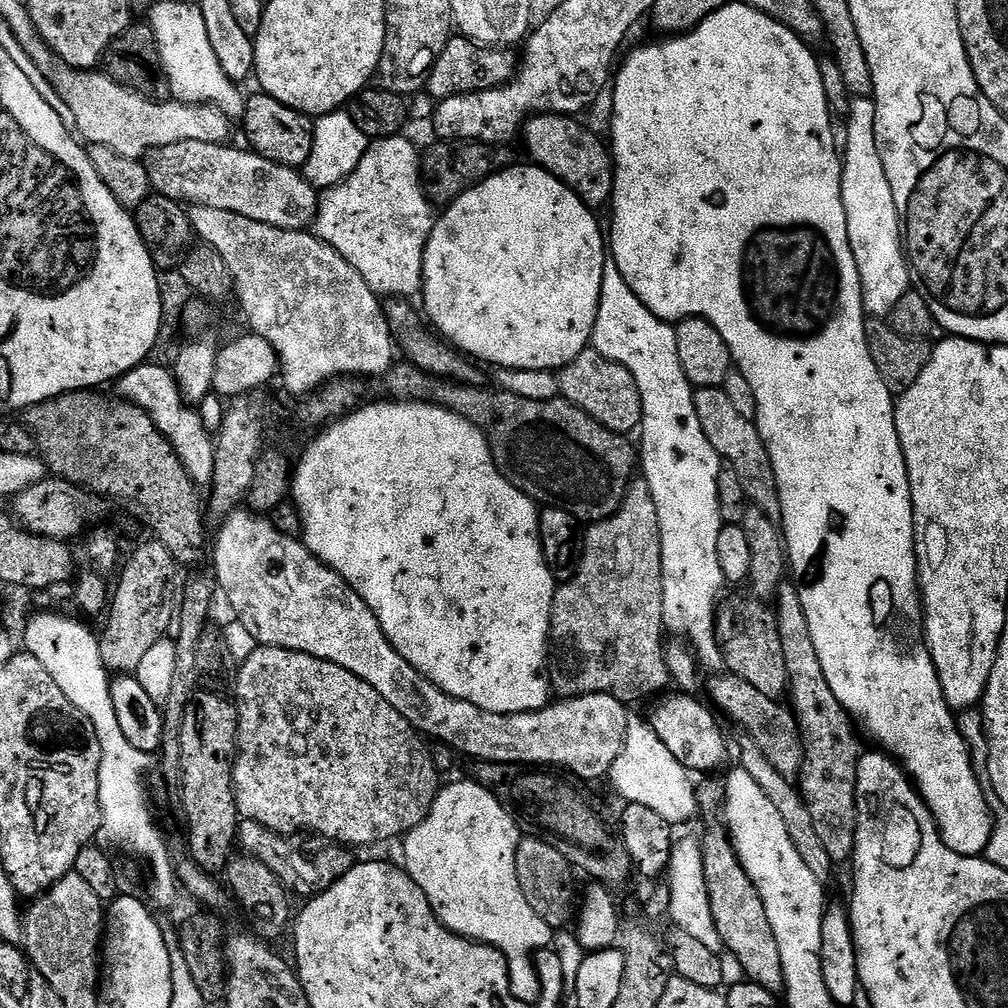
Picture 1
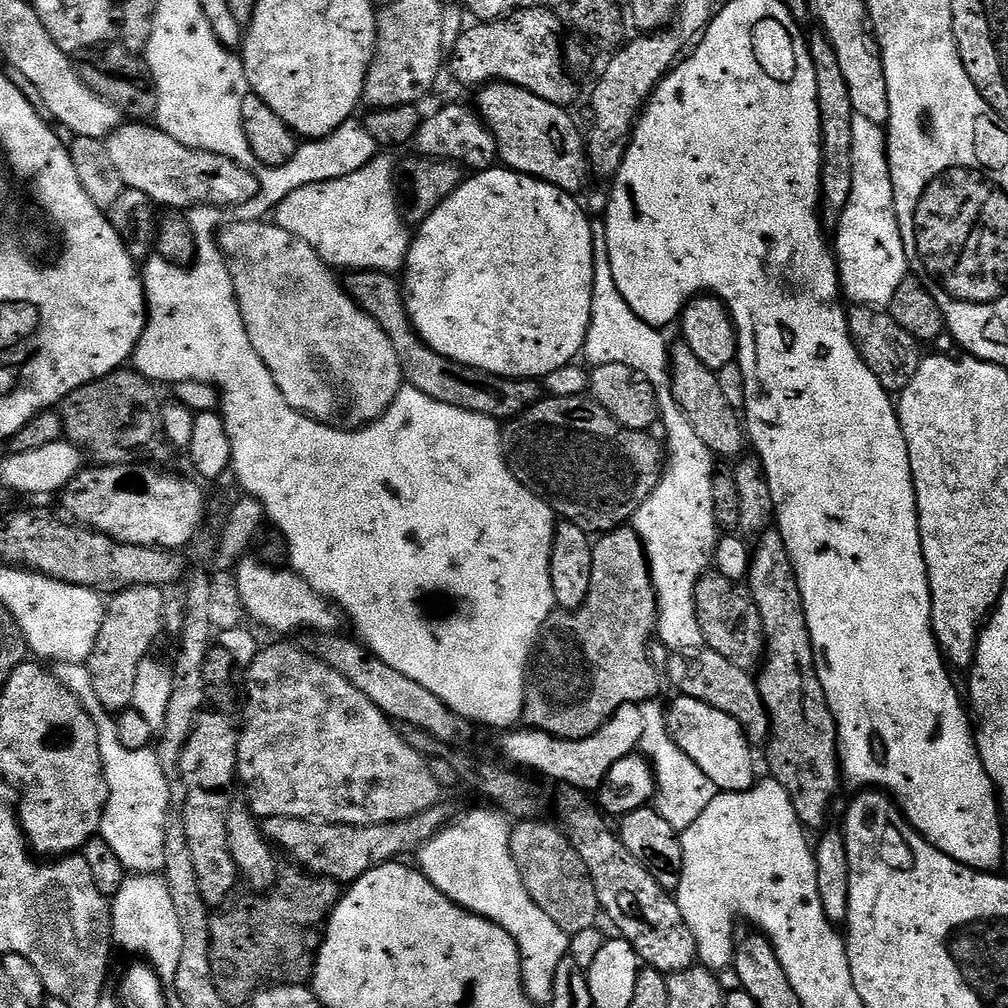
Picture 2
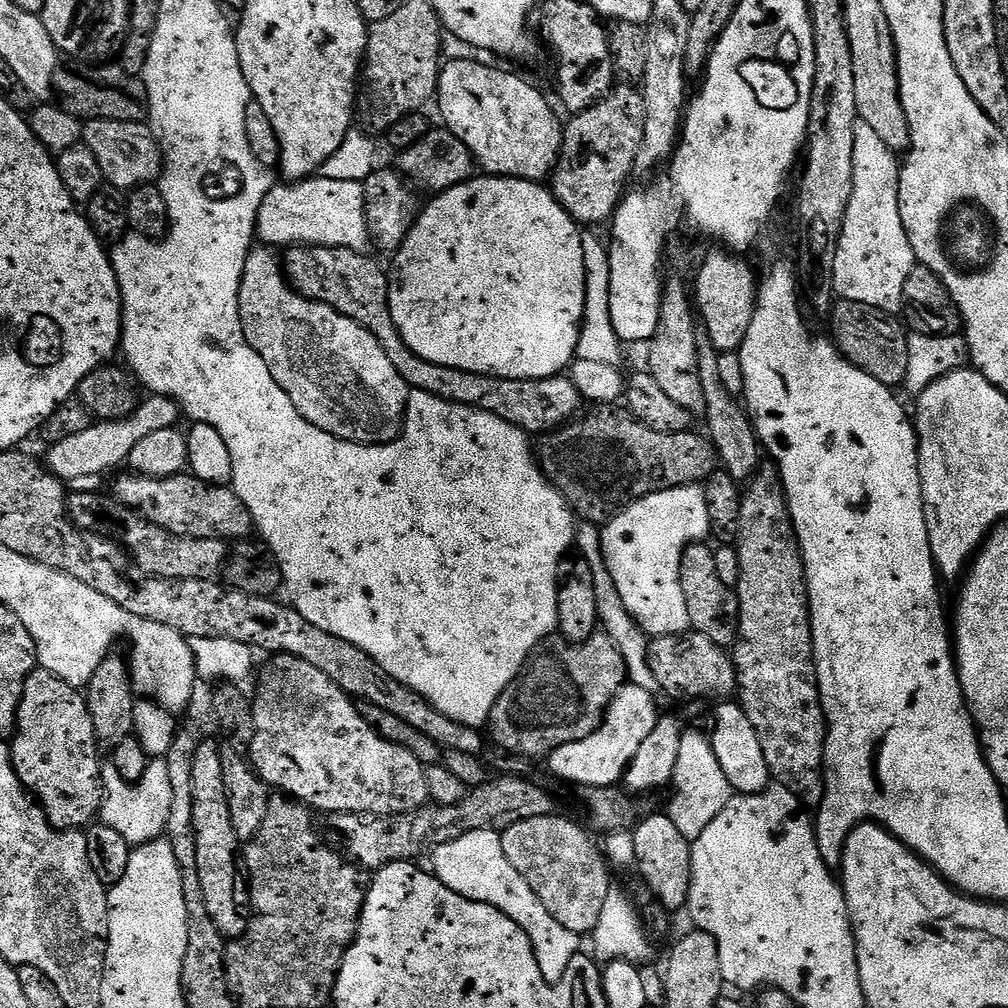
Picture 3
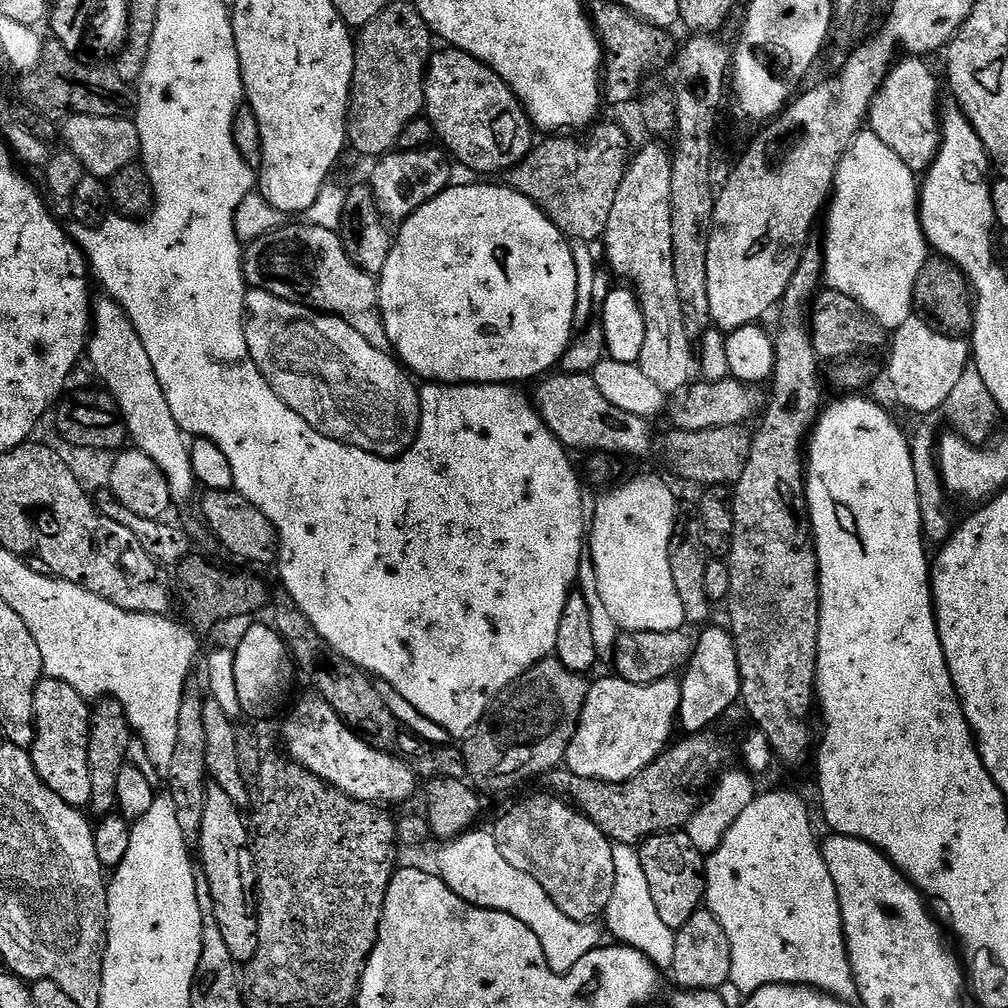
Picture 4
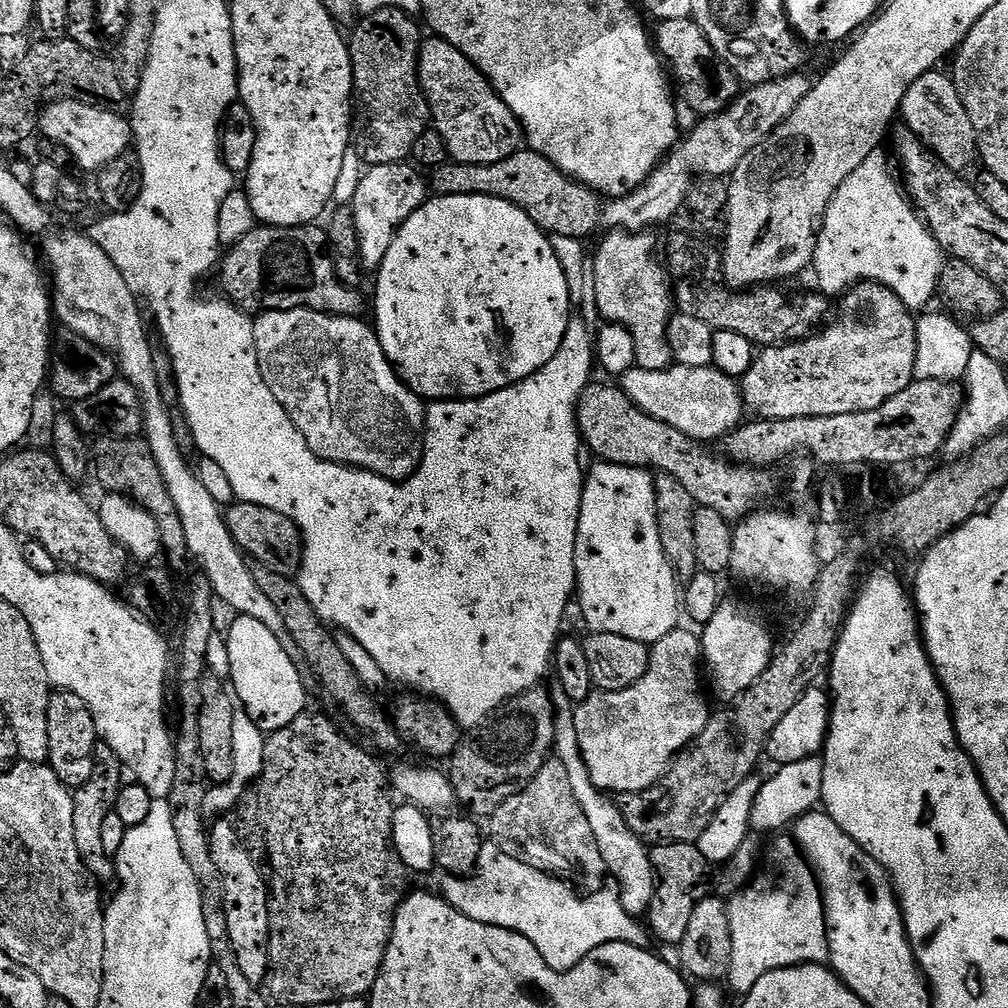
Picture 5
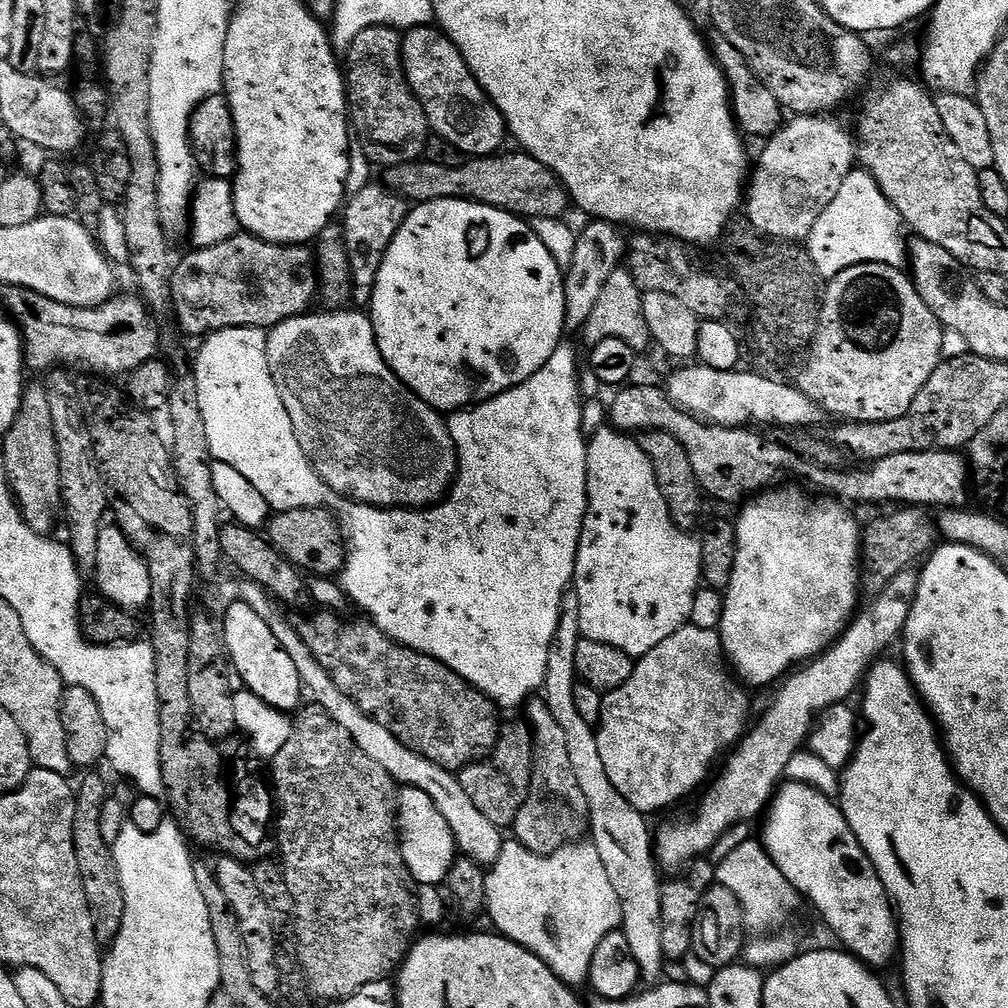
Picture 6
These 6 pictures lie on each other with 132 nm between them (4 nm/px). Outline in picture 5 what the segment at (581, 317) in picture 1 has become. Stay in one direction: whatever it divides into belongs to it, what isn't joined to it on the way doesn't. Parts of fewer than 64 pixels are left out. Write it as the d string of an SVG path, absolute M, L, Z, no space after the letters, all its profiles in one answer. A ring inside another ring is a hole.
M433 195L424 204L406 218L406 222L396 231L394 243L386 253L386 262L382 262L376 280L376 324L374 331L380 337L380 345L388 360L396 369L397 376L403 380L416 396L425 401L433 400L477 400L480 396L494 394L506 386L514 386L530 374L542 370L554 354L558 354L558 346L562 346L562 338L568 329L570 319L570 301L566 274L562 270L562 262L558 262L558 254L554 250L551 239L540 227L529 218L518 206L493 196L438 196Z

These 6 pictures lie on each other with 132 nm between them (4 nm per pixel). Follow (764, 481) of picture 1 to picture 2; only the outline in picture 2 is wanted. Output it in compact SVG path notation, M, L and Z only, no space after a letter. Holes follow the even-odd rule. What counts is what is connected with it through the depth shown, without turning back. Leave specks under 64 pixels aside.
M683 342L673 343L670 348L670 371L672 373L672 393L686 418L690 418L690 426L698 433L698 438L706 442L713 457L732 456L736 458L746 448L746 428L726 398L722 398L722 386L718 386L718 378L713 369L702 366L702 362L694 355L694 350ZM741 451L741 452L740 452ZM740 452L740 453L739 453Z

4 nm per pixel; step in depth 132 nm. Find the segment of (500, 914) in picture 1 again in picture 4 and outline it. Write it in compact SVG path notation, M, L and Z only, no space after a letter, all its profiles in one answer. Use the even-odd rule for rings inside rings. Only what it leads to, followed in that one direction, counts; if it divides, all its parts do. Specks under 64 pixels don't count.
M469 830L455 840L447 841L436 856L435 871L441 880L462 898L479 908L489 908L495 912L505 912L518 922L526 922L534 934L538 934L546 962L554 970L573 968L586 954L601 947L600 932L595 923L584 923L568 918L551 901L542 888L529 874L514 870L498 852L491 831Z

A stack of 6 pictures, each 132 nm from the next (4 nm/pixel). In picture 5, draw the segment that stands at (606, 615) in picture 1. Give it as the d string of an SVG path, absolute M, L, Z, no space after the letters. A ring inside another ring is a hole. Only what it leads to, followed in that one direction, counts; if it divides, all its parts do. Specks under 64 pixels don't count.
M544 686L528 688L500 705L479 728L469 731L450 757L450 779L456 799L476 818L494 815L512 795L517 795L553 755L556 708Z

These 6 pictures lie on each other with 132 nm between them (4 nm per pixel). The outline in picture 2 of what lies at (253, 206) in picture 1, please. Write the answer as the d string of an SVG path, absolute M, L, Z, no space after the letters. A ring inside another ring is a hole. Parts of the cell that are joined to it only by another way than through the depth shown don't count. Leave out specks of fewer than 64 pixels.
M124 122L120 127L116 128L106 137L108 145L108 153L110 154L110 163L114 166L114 170L118 170L118 176L122 178L125 188L133 188L134 190L142 190L142 194L146 194L146 198L150 198L152 203L157 206L163 206L168 210L191 210L197 206L207 206L210 208L219 208L221 210L235 209L237 206L250 202L250 198L256 196L256 191L260 188L260 183L256 181L256 173L251 168L244 168L238 161L231 160L225 156L219 156L213 152L203 152L197 148L187 148L182 146L182 142L178 142L174 138L170 138L170 134L163 132L161 128L157 128L148 122Z

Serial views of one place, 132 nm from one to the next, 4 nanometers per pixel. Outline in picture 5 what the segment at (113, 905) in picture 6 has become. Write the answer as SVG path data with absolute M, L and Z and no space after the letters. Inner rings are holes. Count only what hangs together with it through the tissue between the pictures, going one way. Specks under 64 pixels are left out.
M103 742L97 743L94 754L94 771L91 772L86 786L74 792L74 846L78 846L78 854L86 866L89 876L101 885L116 880L116 866L113 857L106 854L102 846L102 826L106 822L106 814L114 811L118 802L118 794L122 787L122 765L118 754Z

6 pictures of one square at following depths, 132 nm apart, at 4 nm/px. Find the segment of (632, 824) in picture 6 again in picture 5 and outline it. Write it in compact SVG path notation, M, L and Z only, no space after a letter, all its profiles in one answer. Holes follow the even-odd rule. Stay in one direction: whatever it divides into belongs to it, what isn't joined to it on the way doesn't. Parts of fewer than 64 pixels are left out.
M559 686L551 689L552 704L556 708L556 730L554 734L554 756L566 766L567 777L570 778L571 789L582 811L586 814L594 837L598 844L602 861L607 868L607 875L612 876L615 887L620 894L620 901L626 914L637 918L643 917L648 911L654 896L654 878L652 863L648 857L649 849L643 840L638 839L634 830L626 826L626 818L622 818L619 803L609 793L594 786L594 778L590 778L590 770L586 770L586 762L582 758L582 746L578 746L578 730L574 726L574 705L568 695Z

